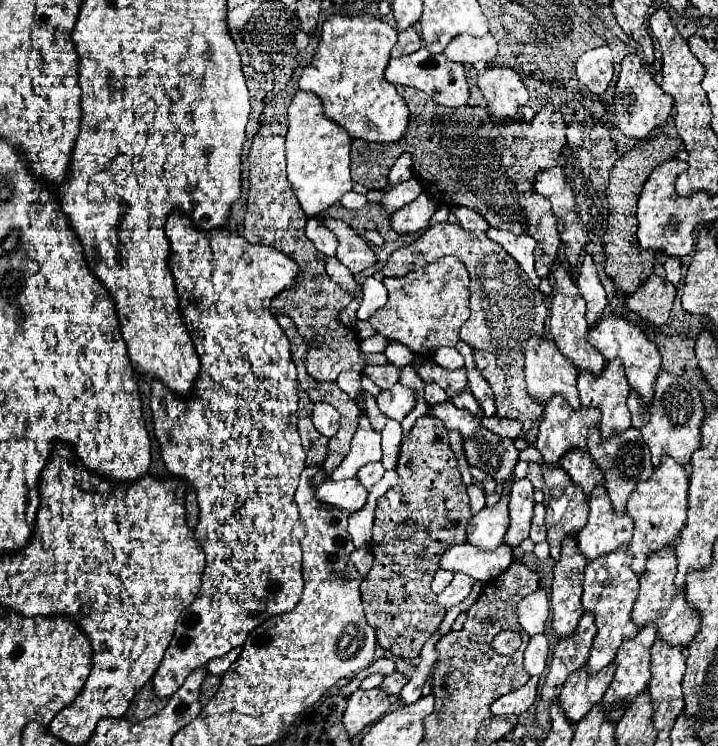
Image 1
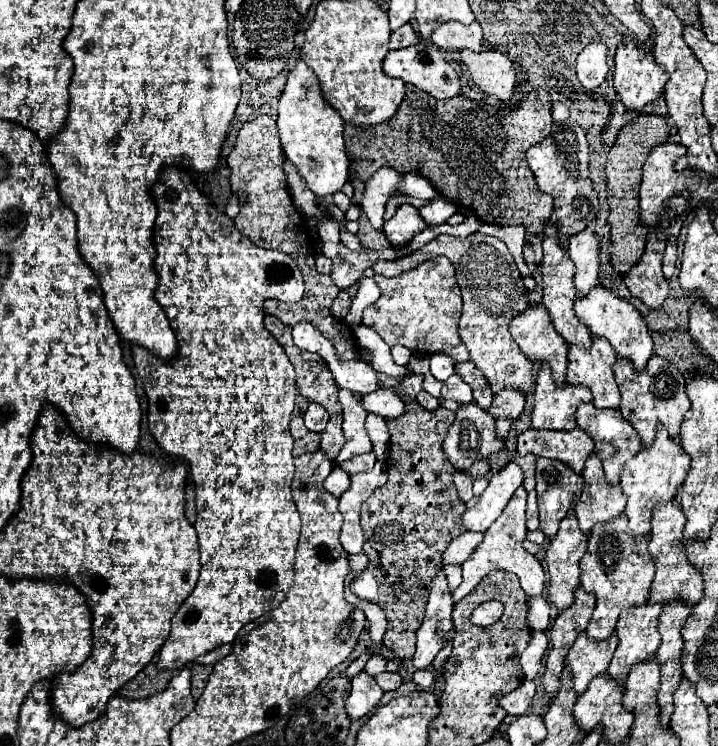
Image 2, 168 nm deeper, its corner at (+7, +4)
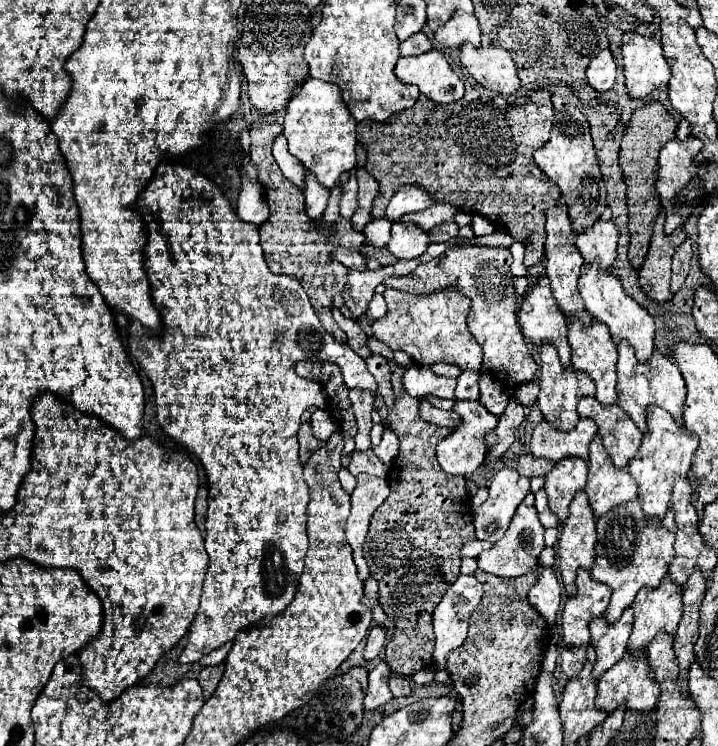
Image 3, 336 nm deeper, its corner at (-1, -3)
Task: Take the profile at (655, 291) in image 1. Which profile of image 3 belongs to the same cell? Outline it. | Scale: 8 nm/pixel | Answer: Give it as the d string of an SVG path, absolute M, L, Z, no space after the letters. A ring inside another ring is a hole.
M663 211L659 213L659 217L655 219L655 227L653 227L653 239L651 239L651 247L649 253L645 257L643 267L639 269L639 283L643 287L643 291L663 303L669 301L673 297L673 293L669 291L669 277L671 277L671 257L675 253L675 247L685 241L687 233L683 229L673 231L671 235L663 233L663 223L665 223L665 215Z

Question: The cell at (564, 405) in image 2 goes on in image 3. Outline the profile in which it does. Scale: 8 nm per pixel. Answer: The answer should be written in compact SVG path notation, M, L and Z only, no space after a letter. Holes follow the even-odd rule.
M551 343L541 345L541 377L539 377L539 397L537 403L545 415L545 419L559 431L569 431L577 425L577 403L585 395L595 395L595 385L585 371L575 371L573 367L565 367L559 361L559 355Z

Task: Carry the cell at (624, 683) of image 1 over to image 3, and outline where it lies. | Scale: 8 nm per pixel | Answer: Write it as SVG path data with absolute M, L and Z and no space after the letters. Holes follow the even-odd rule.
M669 575L661 579L659 587L643 587L637 593L631 605L635 611L635 623L627 647L629 651L645 651L645 645L651 643L659 631L677 631L681 619L681 595L683 587Z

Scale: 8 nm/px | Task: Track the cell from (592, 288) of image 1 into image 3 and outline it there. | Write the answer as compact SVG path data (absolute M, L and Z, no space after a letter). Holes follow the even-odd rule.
M595 221L589 229L577 235L577 249L581 251L585 263L599 261L603 269L609 269L615 259L619 231L613 221Z

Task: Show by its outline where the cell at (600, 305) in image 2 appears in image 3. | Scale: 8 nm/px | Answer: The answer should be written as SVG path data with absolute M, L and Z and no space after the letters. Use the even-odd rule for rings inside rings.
M591 263L585 265L583 273L579 275L579 293L585 301L585 309L591 313L593 319L603 321L609 331L613 341L621 341L627 339L631 343L631 347L637 353L639 361L647 361L655 349L653 345L653 337L655 337L655 325L653 325L653 317L647 313L647 309L643 309L633 297L629 297L623 289L623 283L617 275L609 273L609 271L601 271L599 263Z

